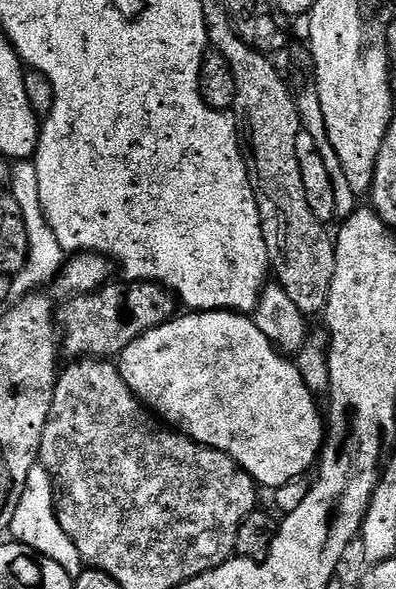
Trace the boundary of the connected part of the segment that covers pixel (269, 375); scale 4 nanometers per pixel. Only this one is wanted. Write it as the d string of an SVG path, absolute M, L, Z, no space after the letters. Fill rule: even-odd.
M232 310L183 313L181 316L175 316L170 321L144 332L136 340L132 340L132 344L128 344L128 348L122 351L116 365L118 371L124 376L128 388L143 406L156 412L157 417L163 423L187 434L193 442L211 446L213 450L224 452L229 458L236 460L236 464L240 468L244 468L244 472L248 472L254 477L254 481L258 483L259 487L277 488L288 484L293 478L309 475L309 470L311 473L319 461L324 445L324 414L323 411L322 414L318 411L318 406L314 403L316 395L304 380L302 373L298 371L297 365L289 357L284 356L282 351L277 350L268 340L268 336L264 336L264 332L260 332L260 328L256 328L253 317L235 314Z

